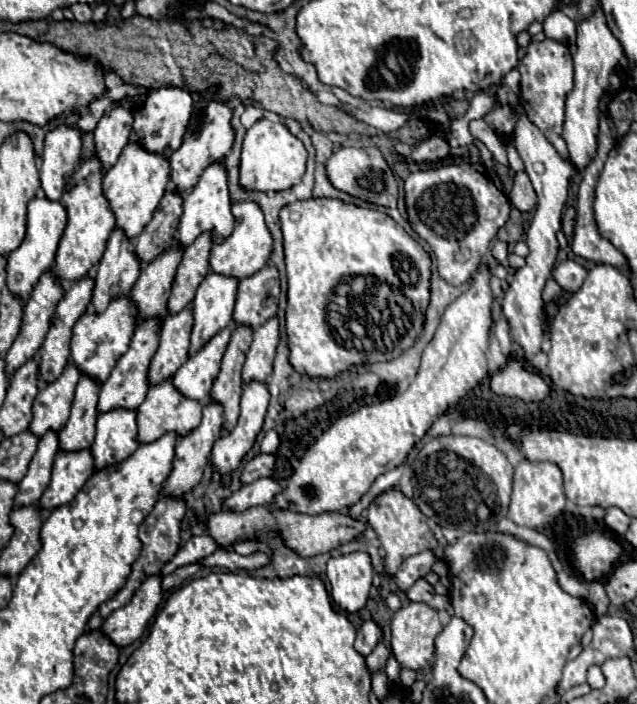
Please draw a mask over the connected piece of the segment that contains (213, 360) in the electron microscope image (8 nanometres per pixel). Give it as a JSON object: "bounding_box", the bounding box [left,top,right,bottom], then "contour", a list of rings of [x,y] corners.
{"bounding_box":[173,328,231,400],"contour":[[[223,328],[217,332],[199,352],[189,356],[189,360],[175,372],[173,384],[175,388],[193,400],[205,400],[211,392],[213,380],[219,374],[223,352],[229,344],[231,328]]]}

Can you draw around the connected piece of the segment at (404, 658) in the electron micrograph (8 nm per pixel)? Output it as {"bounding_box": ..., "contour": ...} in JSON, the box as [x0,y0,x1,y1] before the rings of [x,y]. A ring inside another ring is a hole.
{"bounding_box":[391,602,443,670],"contour":[[[409,602],[407,606],[401,606],[391,620],[391,652],[399,660],[403,668],[421,670],[427,664],[431,664],[435,656],[435,638],[443,630],[439,622],[439,612],[427,606],[425,602]]]}

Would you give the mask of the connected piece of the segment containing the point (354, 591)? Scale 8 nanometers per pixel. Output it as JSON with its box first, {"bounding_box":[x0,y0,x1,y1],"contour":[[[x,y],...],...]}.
{"bounding_box":[327,552,373,612],"contour":[[[351,552],[327,562],[331,596],[347,612],[357,612],[365,606],[371,588],[371,576],[373,564],[367,552]]]}

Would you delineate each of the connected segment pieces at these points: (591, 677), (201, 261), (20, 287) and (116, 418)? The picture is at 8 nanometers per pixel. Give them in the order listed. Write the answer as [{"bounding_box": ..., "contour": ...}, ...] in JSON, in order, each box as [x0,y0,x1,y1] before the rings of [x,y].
[{"bounding_box":[587,666,605,688],"contour":[[[591,666],[589,668],[589,672],[587,672],[587,684],[591,688],[603,688],[605,686],[605,676],[603,676],[599,666]]]},{"bounding_box":[169,232,213,314],"contour":[[[203,232],[193,244],[185,248],[183,260],[177,268],[173,290],[169,296],[169,314],[177,314],[179,310],[183,310],[193,302],[197,286],[211,270],[209,266],[211,246],[213,246],[213,234]]]},{"bounding_box":[7,194,67,300],"contour":[[[37,194],[27,208],[27,234],[25,240],[19,244],[17,250],[13,250],[7,256],[7,286],[13,294],[17,294],[19,298],[27,300],[35,282],[39,280],[39,276],[47,270],[51,270],[53,262],[55,262],[55,252],[57,252],[57,244],[63,236],[63,230],[67,226],[67,212],[63,210],[61,202],[51,202],[47,196]]]},{"bounding_box":[91,408,139,470],"contour":[[[113,408],[109,412],[99,414],[95,450],[91,446],[97,470],[127,458],[135,452],[135,446],[139,446],[135,410]]]}]

